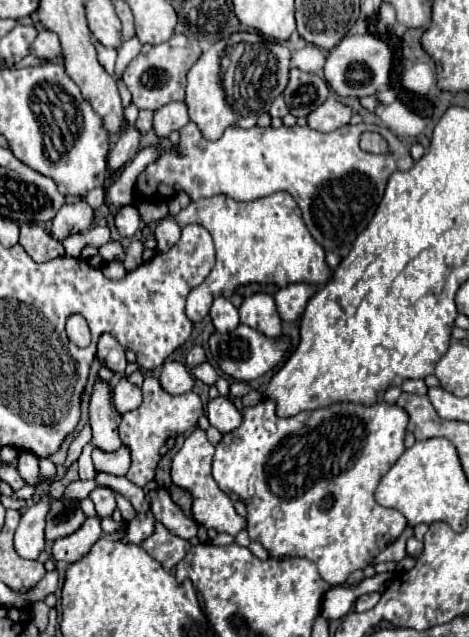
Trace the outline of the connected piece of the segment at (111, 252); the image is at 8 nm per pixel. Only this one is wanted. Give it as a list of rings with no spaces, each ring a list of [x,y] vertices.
[[[109,241],[107,245],[99,247],[99,255],[103,257],[103,261],[111,261],[111,259],[123,259],[125,257],[125,247],[121,243]]]

